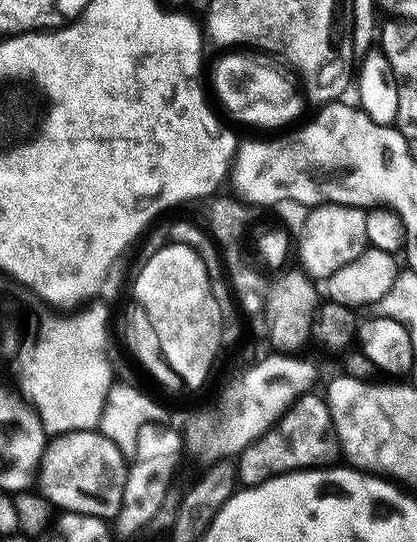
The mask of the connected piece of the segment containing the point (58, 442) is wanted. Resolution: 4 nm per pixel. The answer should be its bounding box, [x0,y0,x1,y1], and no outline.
[38,430,129,521]

